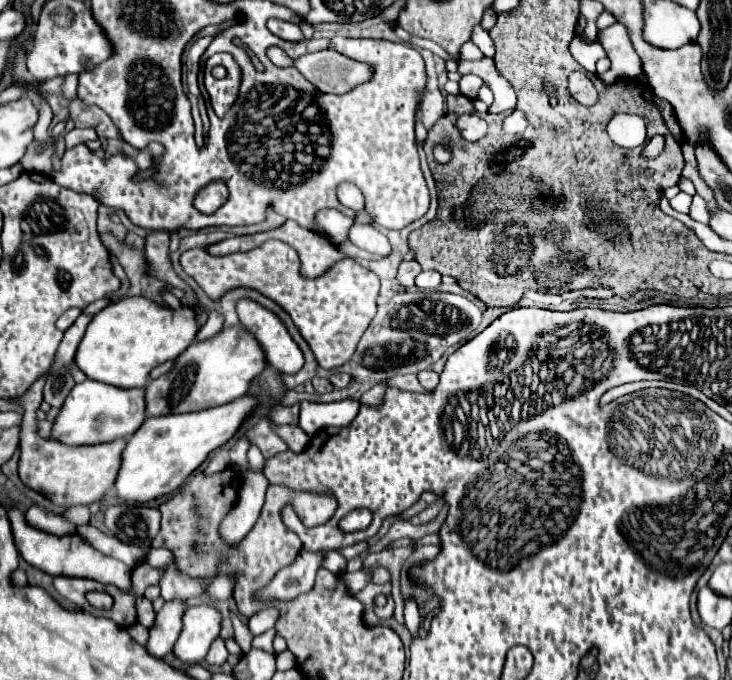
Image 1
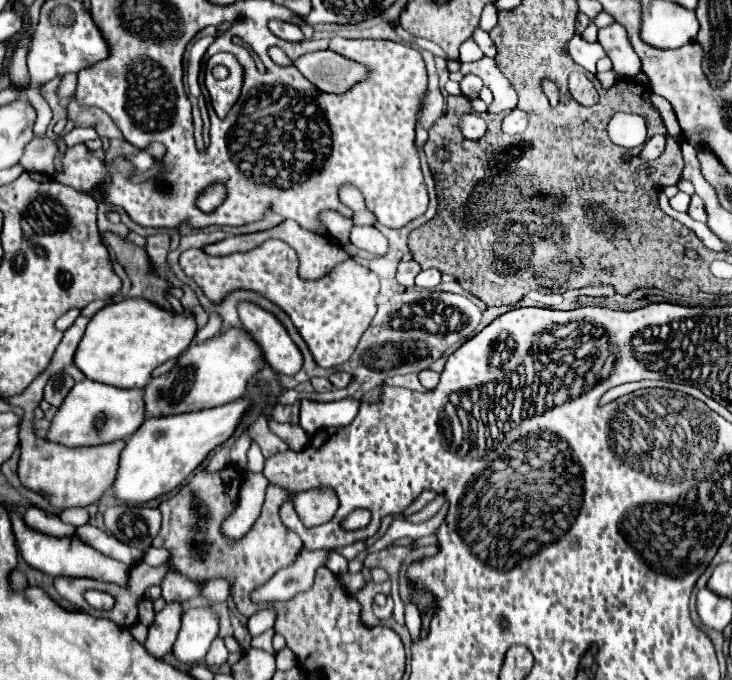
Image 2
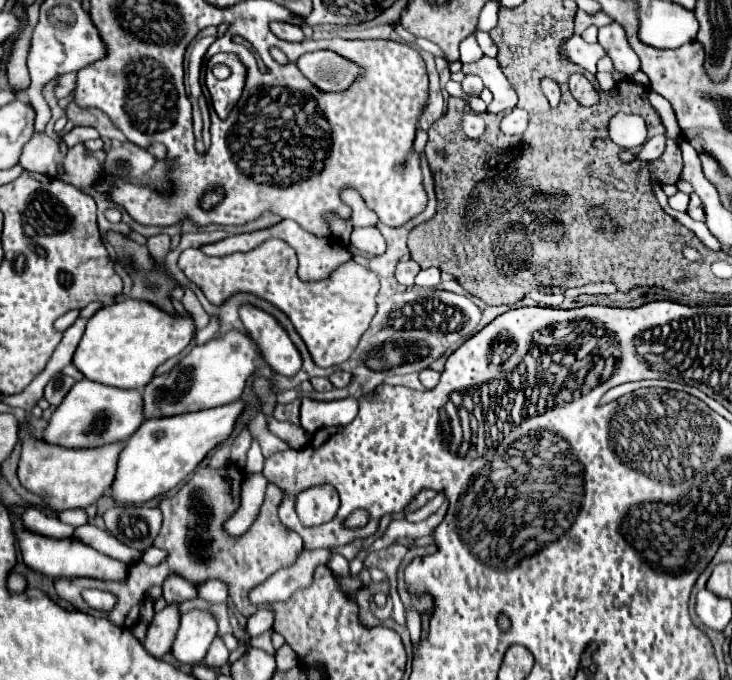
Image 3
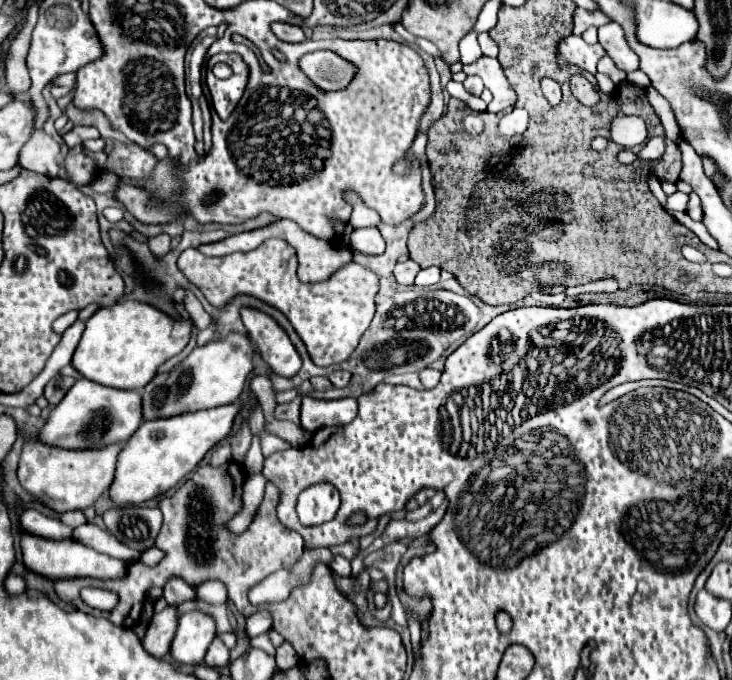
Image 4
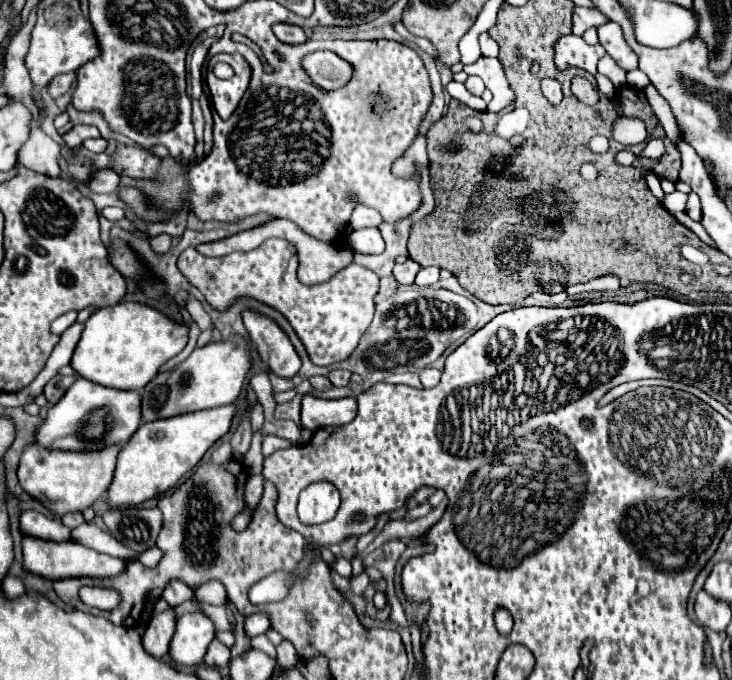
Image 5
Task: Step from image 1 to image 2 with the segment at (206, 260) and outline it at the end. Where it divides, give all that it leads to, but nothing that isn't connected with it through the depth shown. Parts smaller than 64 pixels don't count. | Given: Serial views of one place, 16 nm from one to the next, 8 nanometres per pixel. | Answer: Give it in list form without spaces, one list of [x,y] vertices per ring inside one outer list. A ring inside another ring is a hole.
[[[268,240],[250,252],[236,252],[222,258],[204,256],[202,250],[186,250],[180,266],[192,278],[210,302],[220,304],[234,290],[252,290],[282,308],[308,344],[314,362],[322,368],[340,366],[358,346],[360,336],[376,314],[379,277],[354,260],[346,260],[318,282],[304,282],[298,276],[298,256],[286,242]]]

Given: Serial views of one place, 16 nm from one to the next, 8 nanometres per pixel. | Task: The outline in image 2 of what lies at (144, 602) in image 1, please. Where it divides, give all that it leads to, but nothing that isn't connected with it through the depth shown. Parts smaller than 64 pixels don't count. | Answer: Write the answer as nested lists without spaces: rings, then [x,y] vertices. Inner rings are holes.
[[[142,600],[140,602],[140,618],[138,618],[142,624],[150,626],[152,620],[154,620],[154,610],[152,610],[152,602],[150,600]]]

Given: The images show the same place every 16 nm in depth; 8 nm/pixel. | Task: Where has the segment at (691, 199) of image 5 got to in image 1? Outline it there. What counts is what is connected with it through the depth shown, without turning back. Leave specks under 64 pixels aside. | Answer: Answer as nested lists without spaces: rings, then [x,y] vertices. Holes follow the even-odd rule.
[[[694,194],[694,196],[692,196],[692,206],[690,206],[690,218],[698,220],[698,222],[708,222],[708,208],[706,208],[704,200],[702,200],[702,198],[698,196],[698,194]]]

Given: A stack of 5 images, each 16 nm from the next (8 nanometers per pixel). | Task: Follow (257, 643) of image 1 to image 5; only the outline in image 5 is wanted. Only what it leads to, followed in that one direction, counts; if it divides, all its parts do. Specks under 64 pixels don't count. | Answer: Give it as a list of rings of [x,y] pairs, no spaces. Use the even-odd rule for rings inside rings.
[[[262,634],[262,636],[256,636],[256,638],[252,638],[252,648],[256,648],[256,650],[262,650],[264,654],[268,654],[270,658],[276,658],[276,648],[270,644],[270,640]]]

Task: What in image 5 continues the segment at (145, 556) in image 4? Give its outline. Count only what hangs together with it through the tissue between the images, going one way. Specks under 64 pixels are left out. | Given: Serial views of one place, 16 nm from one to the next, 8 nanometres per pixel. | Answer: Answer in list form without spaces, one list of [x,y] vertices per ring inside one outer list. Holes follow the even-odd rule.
[[[150,548],[148,552],[142,552],[140,556],[138,556],[138,560],[142,562],[142,564],[146,564],[146,566],[154,566],[154,564],[158,564],[160,562],[160,558],[162,558],[162,550],[160,548]]]

